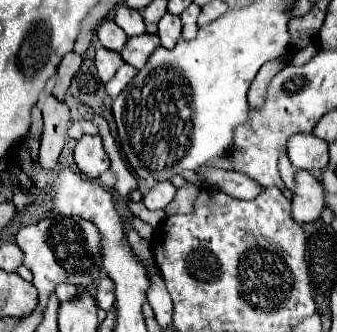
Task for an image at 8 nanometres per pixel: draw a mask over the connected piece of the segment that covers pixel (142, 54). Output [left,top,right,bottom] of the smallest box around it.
[120,34,160,68]

